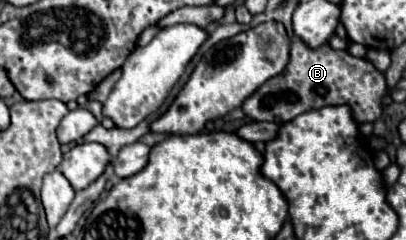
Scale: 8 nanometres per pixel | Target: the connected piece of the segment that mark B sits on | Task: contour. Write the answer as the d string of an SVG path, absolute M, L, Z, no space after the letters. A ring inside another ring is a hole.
M293 37L289 63L283 69L283 73L263 83L243 103L243 111L247 115L251 113L251 119L255 121L285 123L309 109L349 103L355 121L367 123L375 121L383 113L383 97L387 93L389 87L385 75L379 69L375 69L371 61L351 57L347 51L333 51L329 45L321 45L319 49L309 49L303 45L303 41Z

